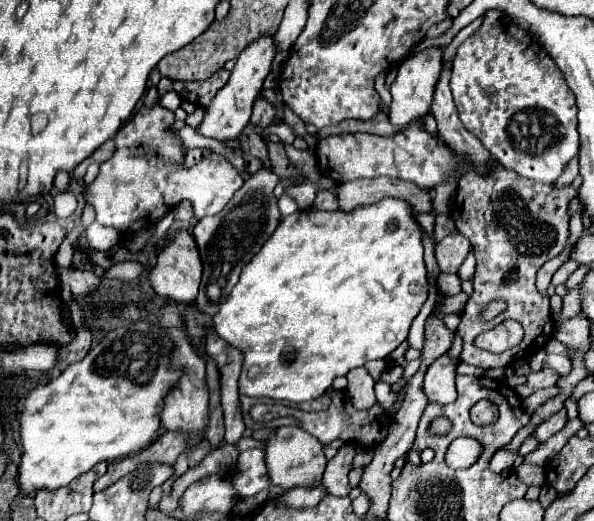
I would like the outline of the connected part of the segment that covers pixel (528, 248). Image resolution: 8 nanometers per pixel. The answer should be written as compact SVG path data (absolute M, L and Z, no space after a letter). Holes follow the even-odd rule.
M443 68L435 88L431 112L437 120L437 128L443 140L451 146L453 152L457 152L457 158L463 158L467 162L467 168L459 178L451 212L455 228L471 240L473 254L479 266L479 286L473 284L473 294L465 304L457 334L463 340L463 362L479 368L505 368L513 360L519 360L521 354L529 358L539 352L553 334L549 298L543 298L537 292L535 274L543 262L555 258L563 250L569 238L567 206L569 200L577 196L577 192L573 186L557 188L555 184L539 184L521 178L513 170L507 170L505 166L495 162L491 154L483 148L483 144L463 128L449 90L449 76L451 72ZM481 166L489 166L491 170L479 172ZM489 300L505 300L507 308L505 312L501 312L501 316L493 320L481 320L481 308L485 308ZM507 318L513 318L523 326L525 340L521 346L515 346L513 350L501 354L493 354L473 346L477 334L495 328Z

